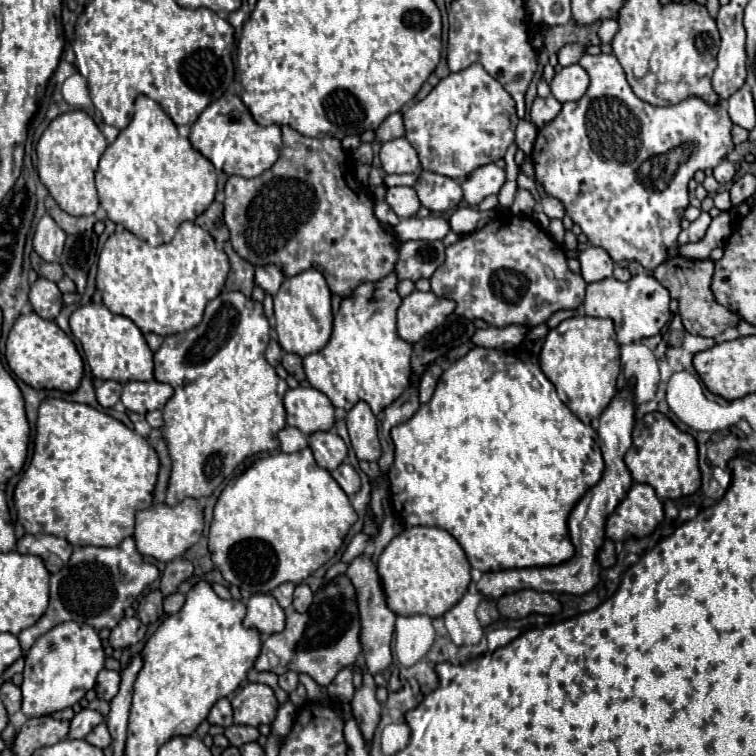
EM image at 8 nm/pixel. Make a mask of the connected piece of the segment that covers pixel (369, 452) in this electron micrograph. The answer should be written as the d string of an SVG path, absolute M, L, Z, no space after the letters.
M357 402L357 406L353 406L349 410L347 428L349 428L351 446L353 446L359 460L373 462L381 456L375 416L365 402Z

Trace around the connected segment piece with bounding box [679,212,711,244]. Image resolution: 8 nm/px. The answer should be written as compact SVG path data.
M701 212L701 216L695 222L691 222L691 226L687 230L683 230L679 234L679 244L687 244L687 242L701 240L705 236L709 224L711 224L711 216L707 212Z

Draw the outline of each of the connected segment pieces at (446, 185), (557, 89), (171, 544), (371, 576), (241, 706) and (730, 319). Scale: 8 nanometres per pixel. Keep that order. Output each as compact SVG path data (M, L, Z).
M421 172L413 188L419 196L421 206L425 206L433 214L455 210L463 200L463 190L453 178L433 172Z
M571 64L555 74L551 82L551 94L559 102L573 102L585 94L589 88L589 74L583 66Z
M185 498L177 506L169 508L165 504L153 504L149 510L137 512L135 524L135 546L143 556L151 556L159 562L171 562L183 556L201 536L203 532L203 516L199 512L199 502L193 498Z
M359 554L349 562L349 568L345 576L351 580L355 594L357 594L357 608L359 608L359 620L361 620L361 646L365 656L365 666L371 674L385 672L391 664L391 638L393 638L393 626L395 626L395 614L385 604L385 592L377 574L377 566L373 562L371 554Z
M247 682L237 696L231 700L233 706L233 724L245 724L245 726L261 726L275 720L279 702L273 694L273 690L265 684L251 684Z
M675 256L675 258L663 262L661 266L657 266L653 272L653 276L671 292L671 298L675 298L679 302L679 316L685 324L685 330L691 334L709 336L709 338L717 338L727 328L737 328L737 324L741 320L735 312L731 312L729 308L725 308L723 304L719 304L715 300L713 290L711 290L713 270L715 270L715 262L711 258L689 260L683 256Z

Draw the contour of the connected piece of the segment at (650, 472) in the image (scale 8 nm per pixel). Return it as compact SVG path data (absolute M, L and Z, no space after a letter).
M659 412L645 414L641 420L635 422L633 446L625 454L625 464L635 482L649 484L663 500L689 496L701 486L695 438L687 432L681 432L669 418Z

